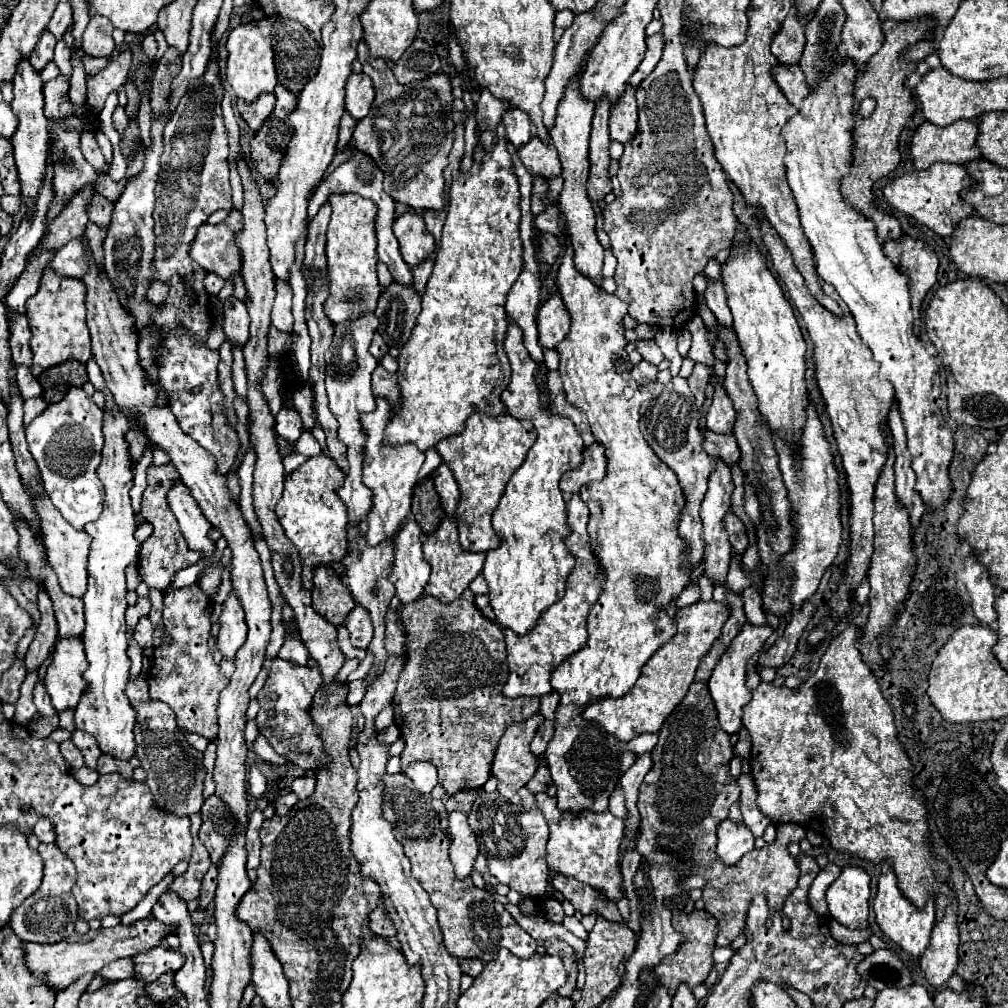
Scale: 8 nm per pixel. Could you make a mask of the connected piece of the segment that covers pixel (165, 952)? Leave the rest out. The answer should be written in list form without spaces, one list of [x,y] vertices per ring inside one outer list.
[[[169,936],[161,948],[153,948],[153,952],[143,952],[141,956],[135,956],[135,978],[151,982],[159,974],[175,972],[185,964],[185,956],[179,948],[179,938]]]

